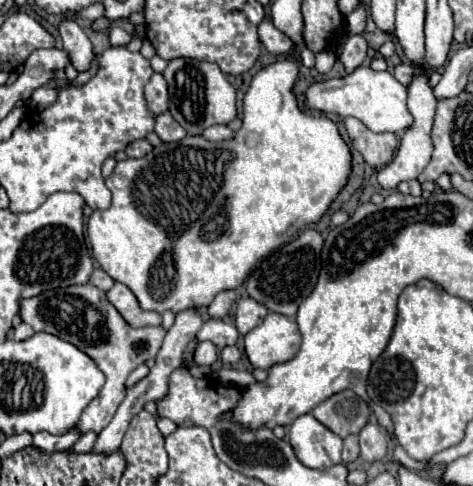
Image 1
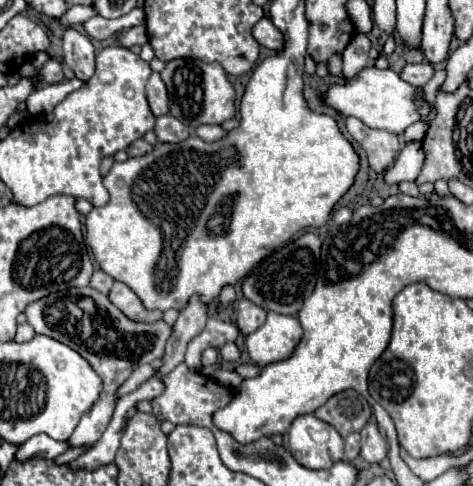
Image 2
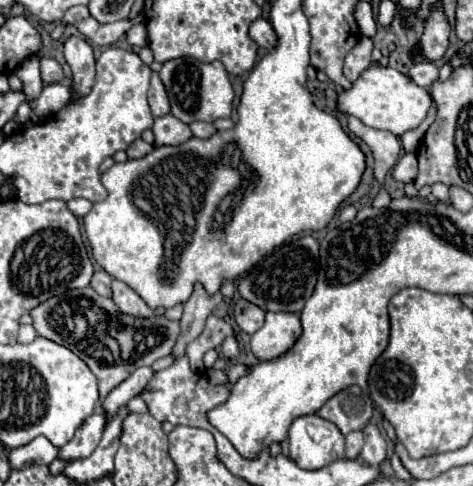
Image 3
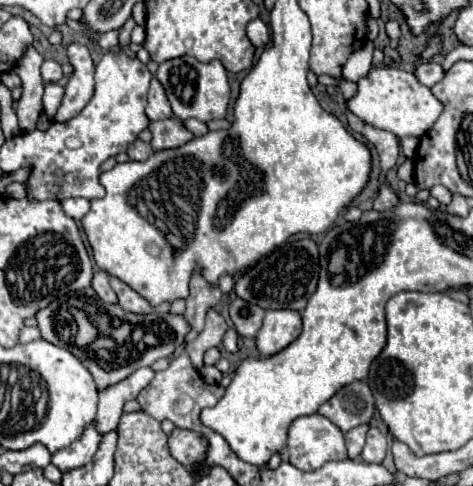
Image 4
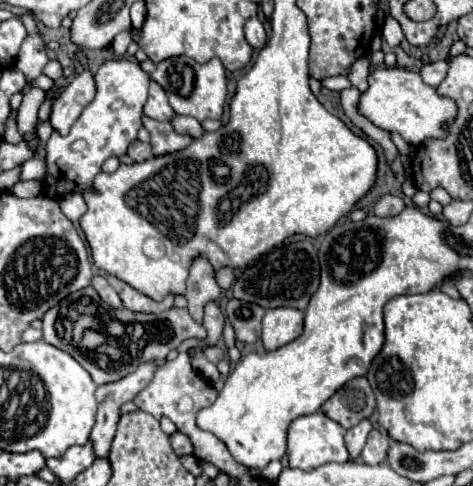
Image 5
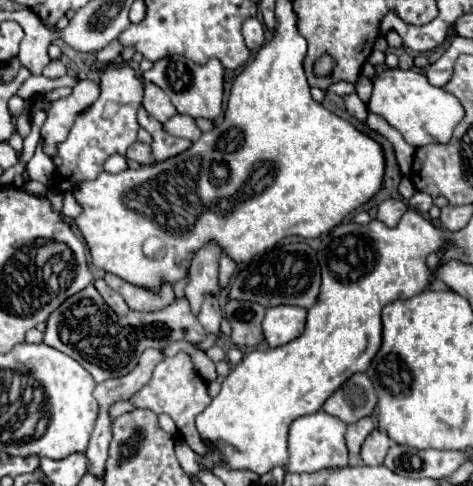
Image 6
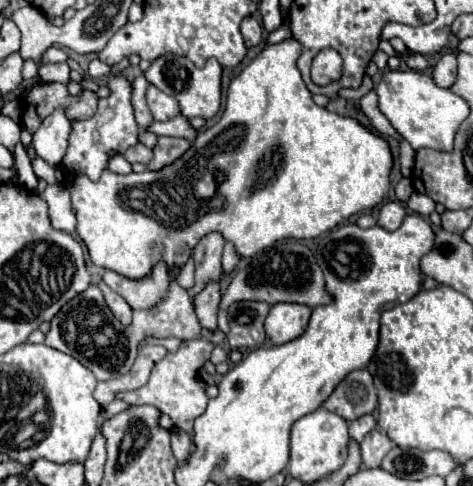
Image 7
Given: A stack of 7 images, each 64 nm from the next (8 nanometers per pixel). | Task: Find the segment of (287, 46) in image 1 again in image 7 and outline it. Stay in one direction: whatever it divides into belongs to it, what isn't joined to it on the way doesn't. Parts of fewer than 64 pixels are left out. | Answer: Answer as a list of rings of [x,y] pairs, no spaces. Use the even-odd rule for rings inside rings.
[[[252,16],[242,20],[240,32],[242,32],[244,42],[246,42],[248,48],[254,48],[254,46],[258,46],[258,44],[262,42],[262,26],[260,26],[260,22],[258,22],[256,18],[252,18]]]

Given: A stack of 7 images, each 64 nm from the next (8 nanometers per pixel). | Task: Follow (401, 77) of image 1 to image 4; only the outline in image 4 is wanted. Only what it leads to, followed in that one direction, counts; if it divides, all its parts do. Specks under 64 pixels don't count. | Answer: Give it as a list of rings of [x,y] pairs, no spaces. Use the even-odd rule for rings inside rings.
[[[424,62],[424,64],[420,64],[420,66],[414,70],[414,76],[420,80],[420,84],[424,84],[424,86],[430,88],[430,86],[434,86],[436,82],[442,80],[444,72],[442,72],[440,64],[436,64],[436,62]]]

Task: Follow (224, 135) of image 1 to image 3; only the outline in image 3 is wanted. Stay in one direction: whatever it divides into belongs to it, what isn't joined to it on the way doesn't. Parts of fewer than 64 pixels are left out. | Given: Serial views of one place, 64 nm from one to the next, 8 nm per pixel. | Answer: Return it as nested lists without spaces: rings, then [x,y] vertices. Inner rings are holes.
[[[194,122],[192,124],[192,134],[196,138],[208,138],[208,136],[216,134],[216,128],[214,128],[214,124],[208,124],[208,122]]]

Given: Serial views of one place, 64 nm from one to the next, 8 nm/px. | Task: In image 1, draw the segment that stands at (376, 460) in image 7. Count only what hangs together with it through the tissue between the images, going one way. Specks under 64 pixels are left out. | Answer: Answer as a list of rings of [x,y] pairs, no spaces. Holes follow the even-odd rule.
[[[368,422],[360,430],[360,458],[366,462],[382,460],[388,452],[388,434],[378,426]]]

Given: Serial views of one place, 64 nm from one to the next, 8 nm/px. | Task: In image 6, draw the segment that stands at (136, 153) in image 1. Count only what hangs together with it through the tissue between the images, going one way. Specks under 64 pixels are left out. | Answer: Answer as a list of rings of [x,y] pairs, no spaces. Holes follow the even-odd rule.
[[[136,142],[128,148],[126,152],[126,158],[130,160],[136,160],[138,164],[150,164],[152,162],[152,150],[148,144],[142,144],[142,142]]]

